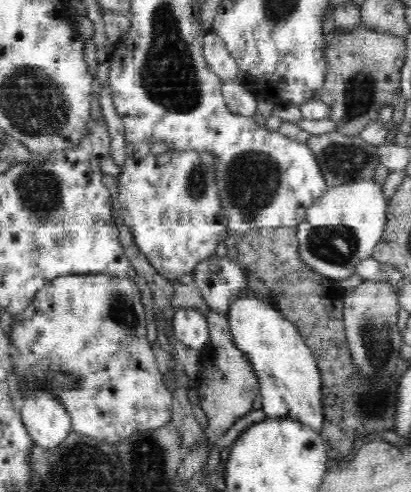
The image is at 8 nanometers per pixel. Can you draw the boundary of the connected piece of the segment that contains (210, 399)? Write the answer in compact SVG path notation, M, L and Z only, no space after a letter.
M212 310L205 316L209 328L209 343L212 348L212 372L204 372L202 380L198 382L198 395L200 396L201 409L205 412L208 425L205 436L211 446L216 440L230 430L242 416L252 410L252 402L260 394L259 380L242 350L233 343L232 334L229 332L227 315Z

